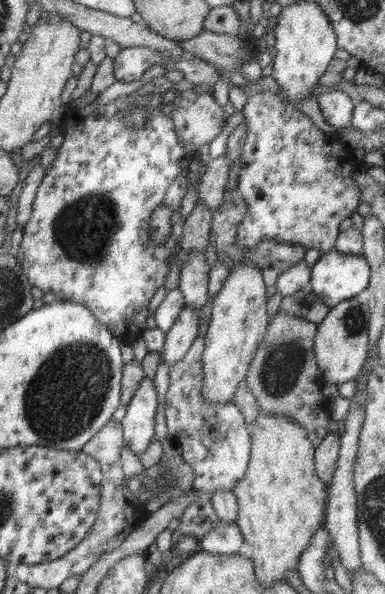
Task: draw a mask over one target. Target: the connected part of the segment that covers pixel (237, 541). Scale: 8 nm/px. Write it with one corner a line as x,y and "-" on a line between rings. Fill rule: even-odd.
220,521
210,530
210,534
199,539
199,549
210,554
233,555
240,552
245,540
237,524

